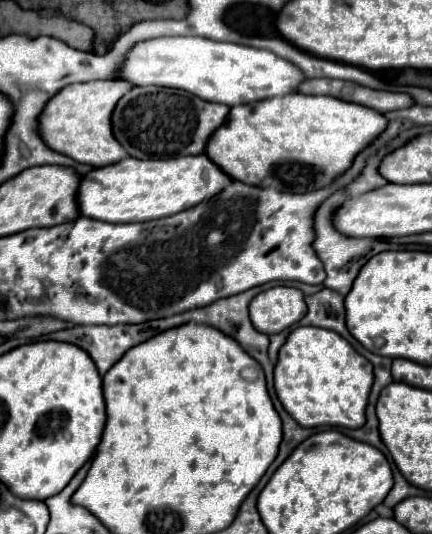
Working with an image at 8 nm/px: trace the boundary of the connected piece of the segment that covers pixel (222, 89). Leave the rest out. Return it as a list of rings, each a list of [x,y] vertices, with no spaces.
[[[156,37],[156,39],[140,41],[130,49],[130,53],[126,53],[126,61],[122,61],[122,67],[116,73],[118,75],[114,79],[130,81],[132,85],[162,85],[162,87],[186,89],[204,101],[224,103],[228,107],[294,93],[294,85],[298,85],[298,81],[304,81],[302,71],[296,65],[286,63],[284,59],[280,59],[270,51],[236,45],[236,43],[216,43],[204,37]]]

